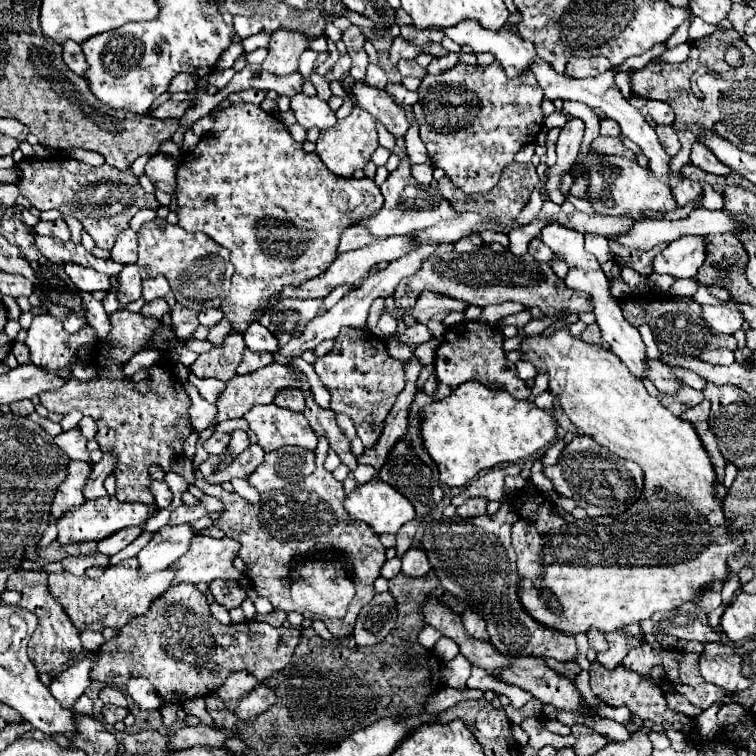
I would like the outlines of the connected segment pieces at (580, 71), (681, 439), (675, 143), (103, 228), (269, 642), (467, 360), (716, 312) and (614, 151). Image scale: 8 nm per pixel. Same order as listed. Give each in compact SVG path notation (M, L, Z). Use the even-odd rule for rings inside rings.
M573 58L567 64L567 74L573 78L591 78L609 70L611 62L607 58Z
M569 326L555 330L551 336L525 334L517 350L521 352L521 360L531 362L539 374L549 376L549 392L557 396L561 410L581 434L593 436L619 458L637 462L645 472L645 490L625 514L581 518L573 520L565 528L545 532L541 550L545 570L541 586L533 588L533 580L519 582L519 600L525 612L539 624L571 636L581 632L585 634L589 628L615 632L627 624L651 618L655 612L677 608L687 600L697 602L699 592L705 586L723 582L729 574L727 558L743 552L743 536L741 532L729 534L723 508L713 496L715 472L693 426L673 416L657 398L649 396L643 382L629 374L611 350L603 350L599 344L589 344L579 336L571 336ZM541 590L549 590L557 598L561 614L555 614L547 606Z
M657 126L655 132L657 132L657 136L659 136L659 142L661 142L663 150L669 152L669 156L675 156L675 154L679 152L679 148L681 148L675 130L673 130L671 126Z
M43 158L43 160L23 160L17 164L19 170L19 190L39 210L59 210L63 214L75 216L83 228L91 234L99 248L111 250L115 238L129 228L129 220L141 210L157 210L159 202L155 194L147 194L139 178L131 168L117 170L109 164L91 166L75 158Z
M179 584L153 600L149 612L133 618L119 630L117 638L101 646L91 680L107 684L107 676L141 676L151 680L165 702L181 704L197 696L213 694L223 686L225 678L237 670L249 670L263 682L291 662L299 640L299 628L275 628L255 620L223 626L209 614L205 594L193 584Z
M461 322L457 326L449 326L435 352L435 374L439 380L435 400L447 398L459 386L459 382L465 380L477 380L489 388L507 390L517 400L529 400L531 390L525 386L523 380L517 378L515 364L505 358L505 350L501 346L503 346L503 334L497 328L491 328L489 324Z
M703 306L703 318L721 334L735 334L743 324L743 314L733 312L727 306Z
M597 136L591 142L591 152L593 154L601 154L601 156L625 156L625 158L635 158L635 152L631 152L629 148L625 148L621 144L623 136L617 138L607 138L607 136Z

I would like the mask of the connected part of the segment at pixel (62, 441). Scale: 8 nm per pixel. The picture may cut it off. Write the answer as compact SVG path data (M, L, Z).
M73 428L69 432L61 432L57 438L55 438L55 444L71 458L71 460L81 460L81 462L87 462L91 464L91 458L89 458L89 450L85 446L85 438L83 434L79 432L79 428Z

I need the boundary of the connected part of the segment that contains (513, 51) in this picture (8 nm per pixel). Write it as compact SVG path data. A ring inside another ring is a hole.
M473 20L445 28L443 34L447 34L457 44L469 44L475 52L491 52L501 62L509 78L527 72L537 58L535 44L529 44L507 30L485 30Z

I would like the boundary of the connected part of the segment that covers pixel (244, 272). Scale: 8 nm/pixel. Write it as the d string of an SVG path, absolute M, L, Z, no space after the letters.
M251 102L231 104L221 110L213 130L201 138L193 152L183 154L175 192L179 226L189 232L205 232L231 252L235 274L229 294L221 300L221 310L231 328L241 334L251 322L259 320L263 306L271 298L279 298L285 286L299 286L327 272L329 264L337 258L341 232L353 226L353 220L369 218L383 206L383 194L373 180L353 180L333 174L317 154L307 154L303 146L291 138L283 122Z

